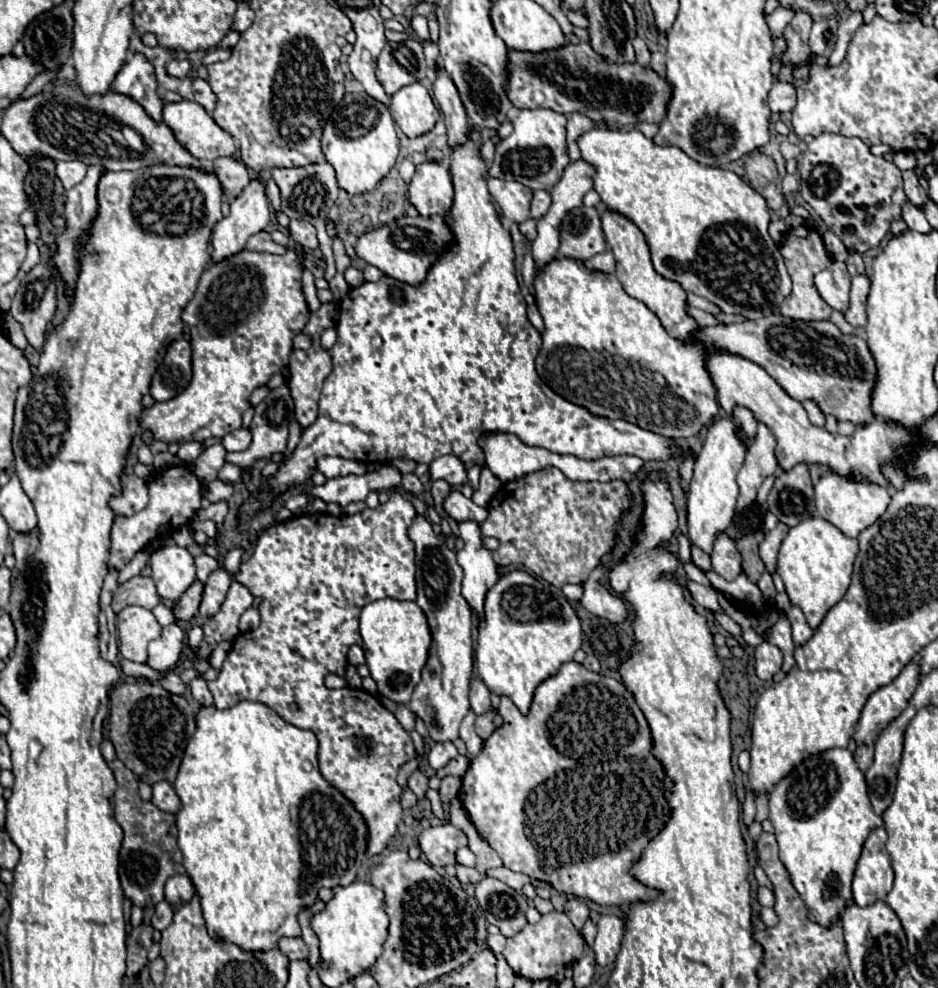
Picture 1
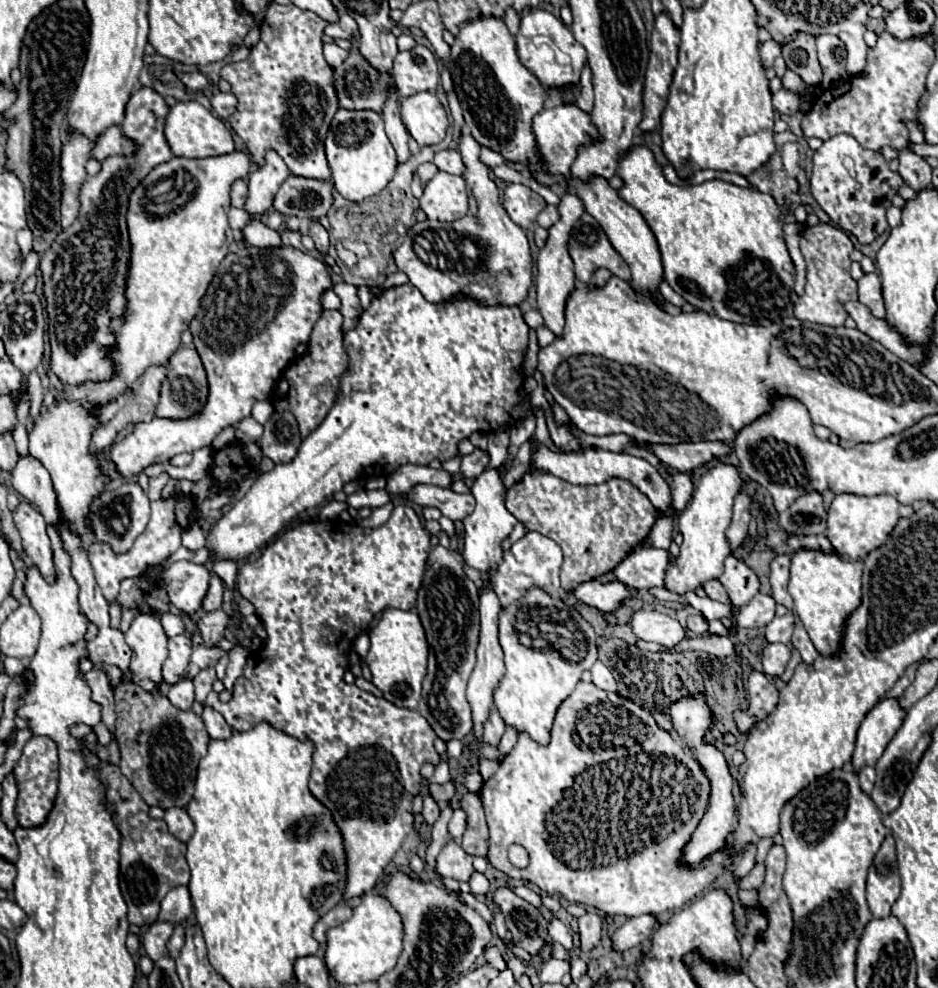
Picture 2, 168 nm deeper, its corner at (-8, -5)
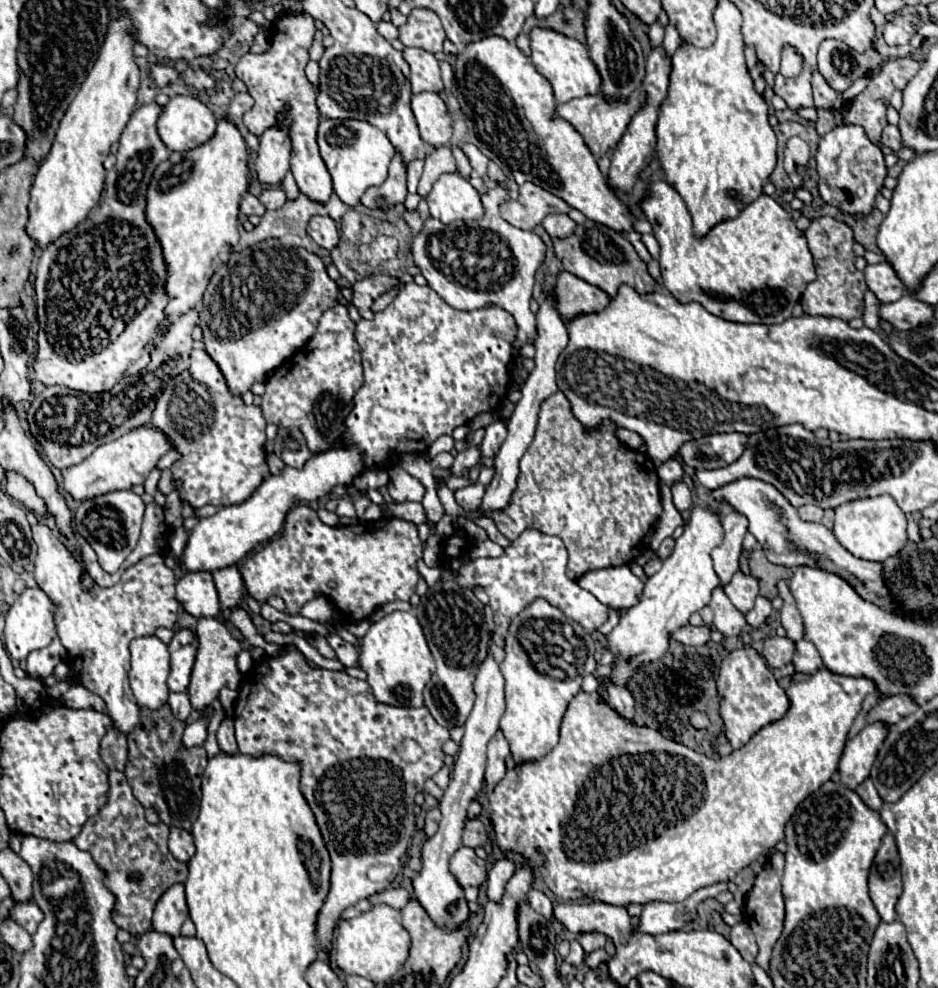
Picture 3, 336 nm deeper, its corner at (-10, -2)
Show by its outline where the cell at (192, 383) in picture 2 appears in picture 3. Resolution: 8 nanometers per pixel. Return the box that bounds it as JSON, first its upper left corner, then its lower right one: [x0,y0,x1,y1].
[151,350,269,508]

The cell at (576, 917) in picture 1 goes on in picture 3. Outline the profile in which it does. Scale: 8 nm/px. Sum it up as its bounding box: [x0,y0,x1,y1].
[577,934,607,954]

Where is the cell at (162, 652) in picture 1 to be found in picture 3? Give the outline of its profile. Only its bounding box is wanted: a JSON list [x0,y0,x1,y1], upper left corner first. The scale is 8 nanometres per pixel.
[169,628,197,692]

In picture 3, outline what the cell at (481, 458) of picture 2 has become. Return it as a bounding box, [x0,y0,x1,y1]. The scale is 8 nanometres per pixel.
[481,418,507,458]

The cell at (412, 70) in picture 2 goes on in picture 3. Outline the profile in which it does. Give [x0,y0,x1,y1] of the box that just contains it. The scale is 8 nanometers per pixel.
[403,48,443,94]

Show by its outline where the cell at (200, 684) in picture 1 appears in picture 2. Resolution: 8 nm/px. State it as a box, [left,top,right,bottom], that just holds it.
[203,705,231,739]

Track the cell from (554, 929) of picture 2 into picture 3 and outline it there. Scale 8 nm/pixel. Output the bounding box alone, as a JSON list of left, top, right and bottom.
[565,940,585,966]

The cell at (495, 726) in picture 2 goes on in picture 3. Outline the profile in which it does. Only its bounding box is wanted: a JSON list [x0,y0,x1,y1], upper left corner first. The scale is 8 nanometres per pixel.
[485,730,509,792]

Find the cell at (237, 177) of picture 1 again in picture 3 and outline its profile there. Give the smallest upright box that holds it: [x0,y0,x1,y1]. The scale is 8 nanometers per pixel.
[241,194,265,216]

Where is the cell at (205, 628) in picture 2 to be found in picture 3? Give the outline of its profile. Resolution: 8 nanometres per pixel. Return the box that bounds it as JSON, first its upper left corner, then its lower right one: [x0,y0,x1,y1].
[187,618,243,712]

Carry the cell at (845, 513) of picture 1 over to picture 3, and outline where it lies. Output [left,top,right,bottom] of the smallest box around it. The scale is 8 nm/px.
[835,496,907,562]

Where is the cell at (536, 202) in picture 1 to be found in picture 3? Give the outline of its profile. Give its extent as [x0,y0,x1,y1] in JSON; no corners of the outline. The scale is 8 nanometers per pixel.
[543,214,575,238]

